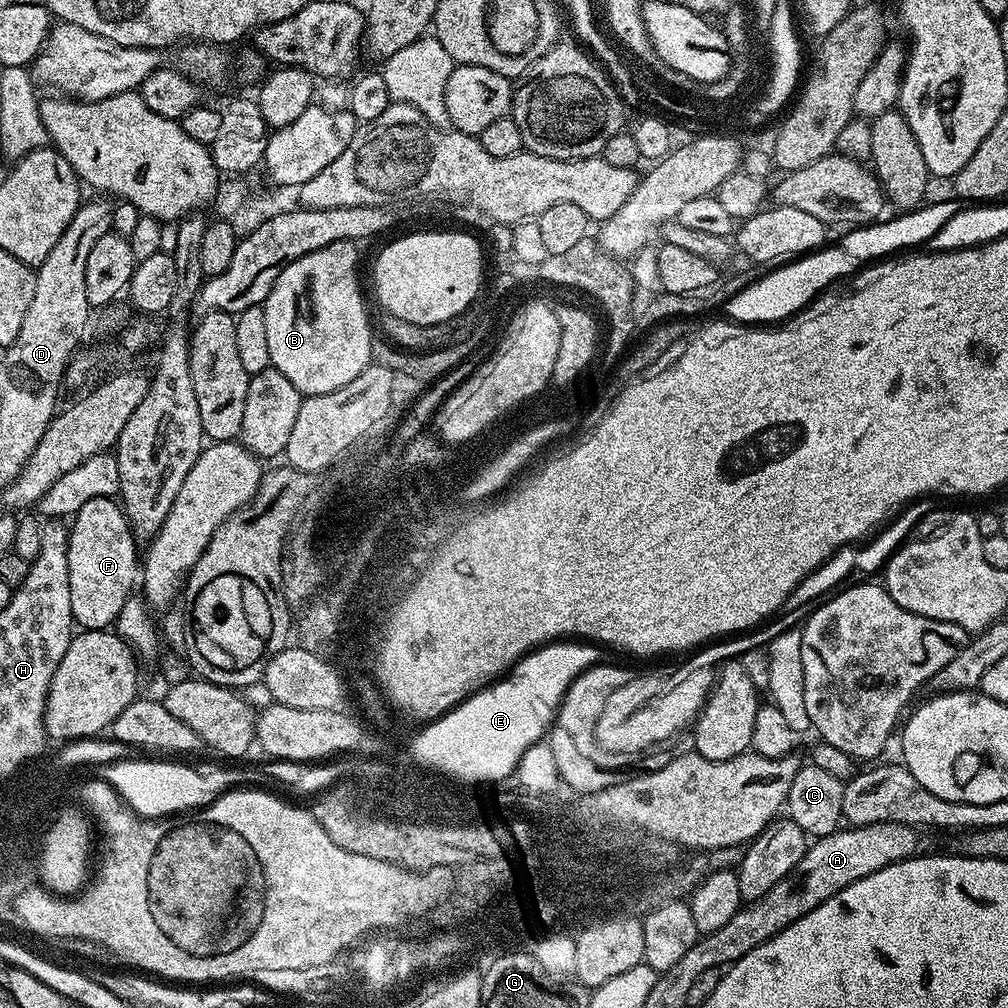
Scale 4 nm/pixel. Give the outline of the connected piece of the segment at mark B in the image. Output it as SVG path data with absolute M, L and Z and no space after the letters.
M339 240L338 242L330 242L330 246L322 246L322 250L314 250L310 254L290 262L290 266L286 266L286 270L282 270L282 274L278 274L270 294L264 299L262 307L266 314L266 338L270 345L271 367L286 374L286 378L290 378L290 382L294 382L294 386L300 391L301 397L330 394L334 390L340 390L342 386L353 382L358 374L361 374L369 364L373 363L372 337L374 329L372 329L371 322L368 321L368 312L364 309L364 296L360 293L360 276L356 273L360 268L360 252L356 248L359 247L351 240Z

